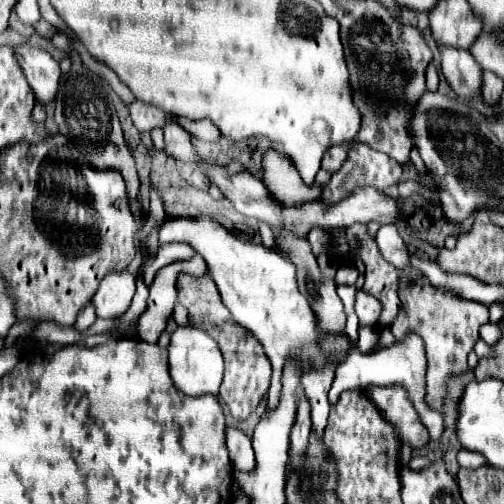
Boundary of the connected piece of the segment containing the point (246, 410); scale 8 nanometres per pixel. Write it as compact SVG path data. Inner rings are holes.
M181 273L179 281L177 281L177 293L179 293L179 303L189 309L191 325L207 331L217 341L217 345L223 353L225 377L223 377L221 393L219 393L221 403L225 403L229 407L229 413L235 419L247 419L261 403L263 395L269 389L269 381L271 381L271 363L267 361L263 347L259 345L259 341L255 341L255 337L251 333L247 333L247 329L243 329L241 325L231 321L225 305L221 303L219 291L215 289L215 283L211 279Z

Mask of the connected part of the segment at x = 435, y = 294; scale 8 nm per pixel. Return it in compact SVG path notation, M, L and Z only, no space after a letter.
M413 267L399 269L399 299L401 311L391 323L391 333L395 341L401 343L409 333L415 333L425 343L427 355L427 393L425 401L431 409L443 413L443 397L447 395L447 379L451 375L461 375L467 371L467 355L479 341L479 327L489 323L489 307L477 301L463 299L459 293L433 287L419 271Z

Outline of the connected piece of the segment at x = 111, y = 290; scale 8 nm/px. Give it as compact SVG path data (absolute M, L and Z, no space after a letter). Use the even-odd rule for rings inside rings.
M131 271L109 273L101 281L91 301L97 311L97 317L101 319L121 317L127 311L127 307L131 305L131 299L135 295L135 283L137 283L137 277Z

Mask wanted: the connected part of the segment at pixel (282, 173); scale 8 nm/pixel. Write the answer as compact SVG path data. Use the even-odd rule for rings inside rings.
M269 149L263 155L261 179L267 185L267 189L271 191L271 195L283 205L297 205L301 201L311 201L317 195L315 187L307 189L303 185L299 173L295 173L291 161L287 161L287 157L283 153L273 151L273 149Z

